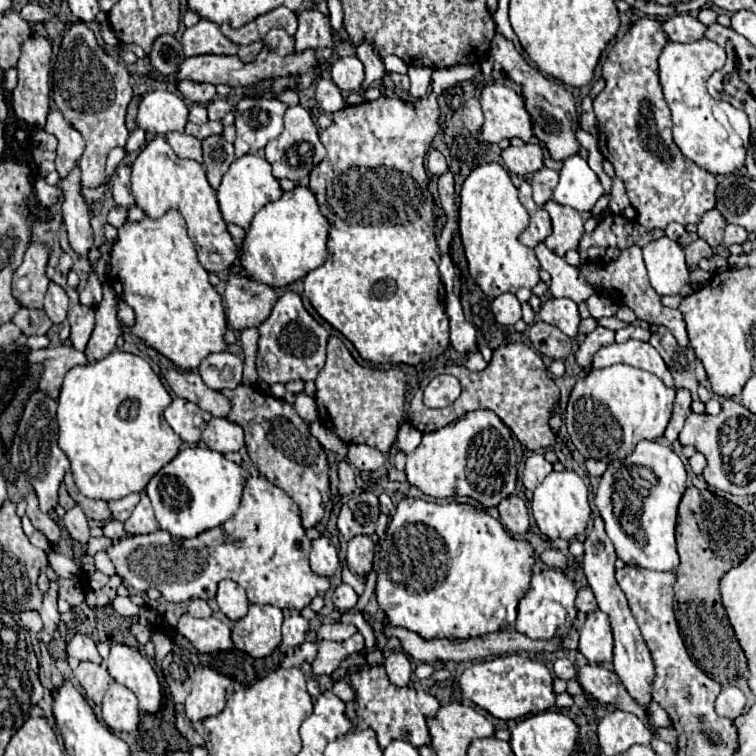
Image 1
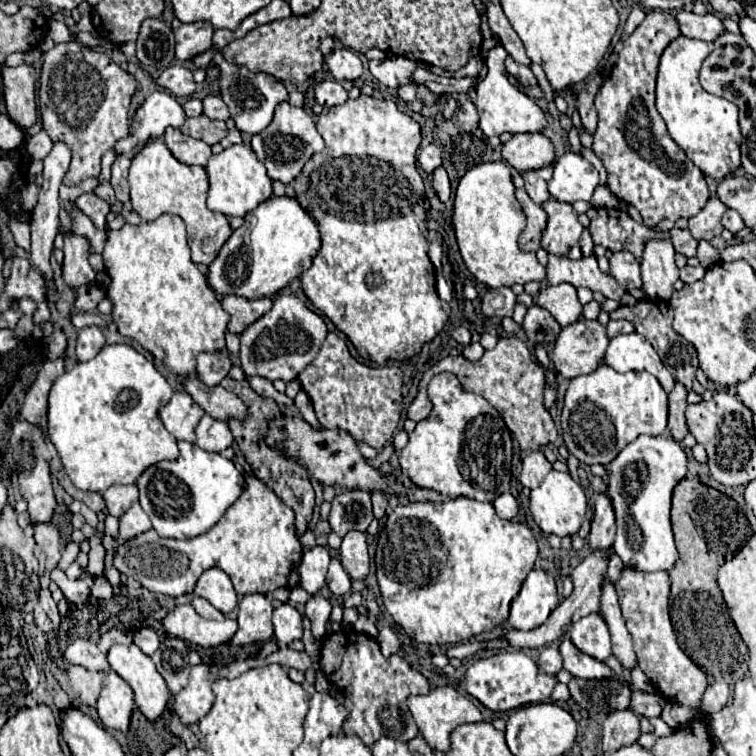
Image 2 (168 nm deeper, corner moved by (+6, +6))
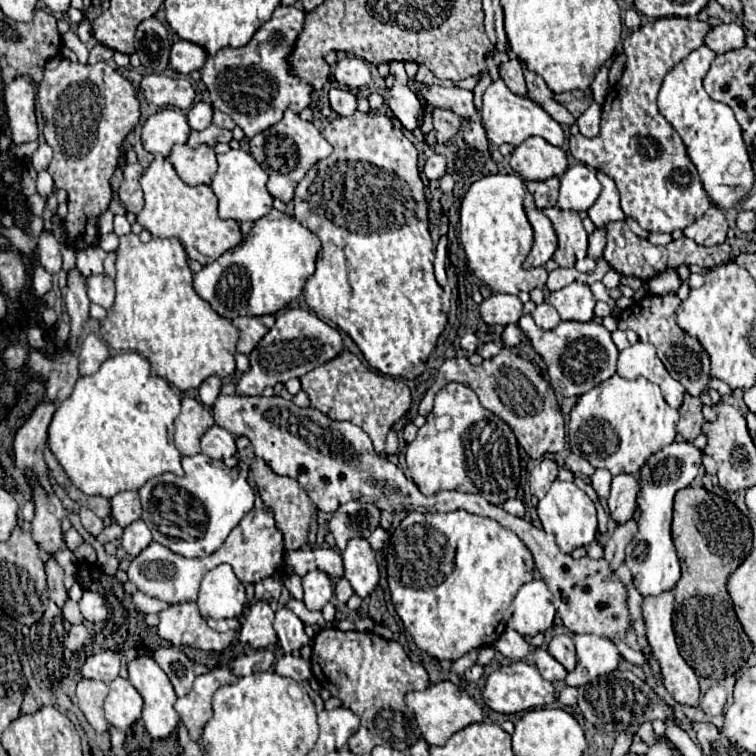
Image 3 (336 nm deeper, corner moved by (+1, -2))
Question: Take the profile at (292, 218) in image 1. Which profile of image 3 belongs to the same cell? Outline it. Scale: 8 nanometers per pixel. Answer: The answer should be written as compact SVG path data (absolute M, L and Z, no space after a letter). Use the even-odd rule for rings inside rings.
M271 210L259 218L243 244L227 250L215 262L195 274L195 292L223 318L277 314L295 300L307 278L315 272L315 258L321 248L319 238L291 216Z

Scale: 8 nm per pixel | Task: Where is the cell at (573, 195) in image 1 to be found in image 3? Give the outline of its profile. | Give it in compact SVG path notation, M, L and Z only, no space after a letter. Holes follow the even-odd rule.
M575 164L567 168L561 176L559 188L559 208L561 210L589 210L601 194L601 184L597 180L597 170L585 164Z

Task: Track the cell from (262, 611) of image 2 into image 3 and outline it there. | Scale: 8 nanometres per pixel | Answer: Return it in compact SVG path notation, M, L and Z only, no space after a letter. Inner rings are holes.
M259 600L249 608L249 614L241 626L239 640L241 644L249 644L251 648L275 646L277 634L273 630L273 610L265 600Z

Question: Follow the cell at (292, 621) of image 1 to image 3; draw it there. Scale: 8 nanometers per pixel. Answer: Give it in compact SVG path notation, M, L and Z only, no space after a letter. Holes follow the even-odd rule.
M281 608L275 612L275 632L285 654L297 654L311 642L303 630L303 622L289 608Z

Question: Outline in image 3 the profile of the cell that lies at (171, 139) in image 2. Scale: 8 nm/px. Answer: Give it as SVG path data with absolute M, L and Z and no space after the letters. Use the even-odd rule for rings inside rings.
M187 144L173 146L169 162L177 170L179 178L189 186L211 184L211 178L217 172L217 160L211 146L199 148L189 148Z

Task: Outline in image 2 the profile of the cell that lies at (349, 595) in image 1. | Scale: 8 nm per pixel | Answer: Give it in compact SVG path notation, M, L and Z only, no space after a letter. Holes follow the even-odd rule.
M332 558L332 562L330 562L326 584L334 596L346 596L350 592L350 584L352 584L350 576L344 572L342 564L336 558Z

